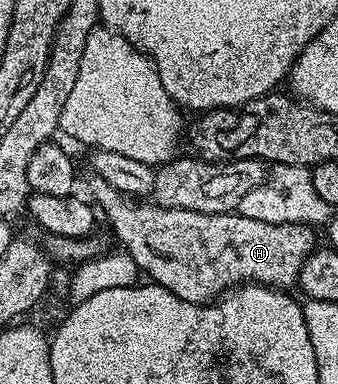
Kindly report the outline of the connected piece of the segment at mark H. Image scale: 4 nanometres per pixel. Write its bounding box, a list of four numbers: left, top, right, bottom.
[88,176,317,304]

